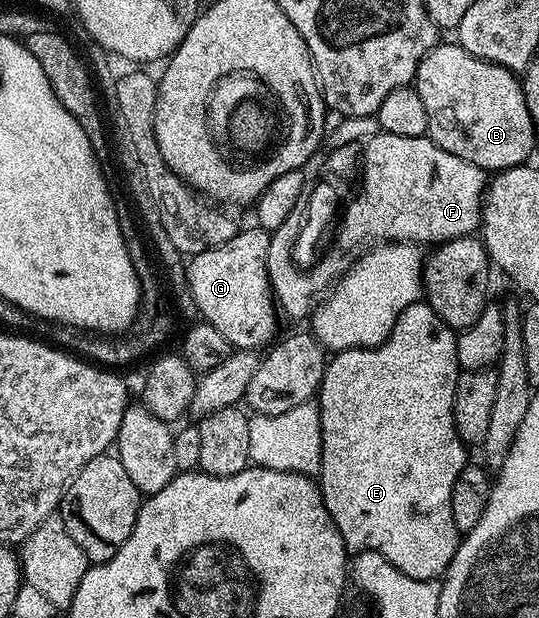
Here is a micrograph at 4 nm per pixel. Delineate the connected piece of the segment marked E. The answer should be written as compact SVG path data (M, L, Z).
M426 300L414 301L412 305L405 307L405 311L401 311L397 323L393 323L393 331L389 331L386 339L374 349L338 350L327 362L327 369L323 372L323 382L319 385L317 394L319 422L323 436L323 458L319 464L317 484L320 493L323 494L325 507L348 550L368 549L377 555L385 555L385 559L389 559L389 563L393 563L397 571L409 575L409 579L433 581L442 578L461 540L459 529L453 523L451 496L453 483L457 483L457 475L461 475L461 471L469 464L469 457L467 457L469 449L457 435L457 427L453 419L453 395L457 391L457 379L461 372L457 363L456 336L456 330L448 327Z

